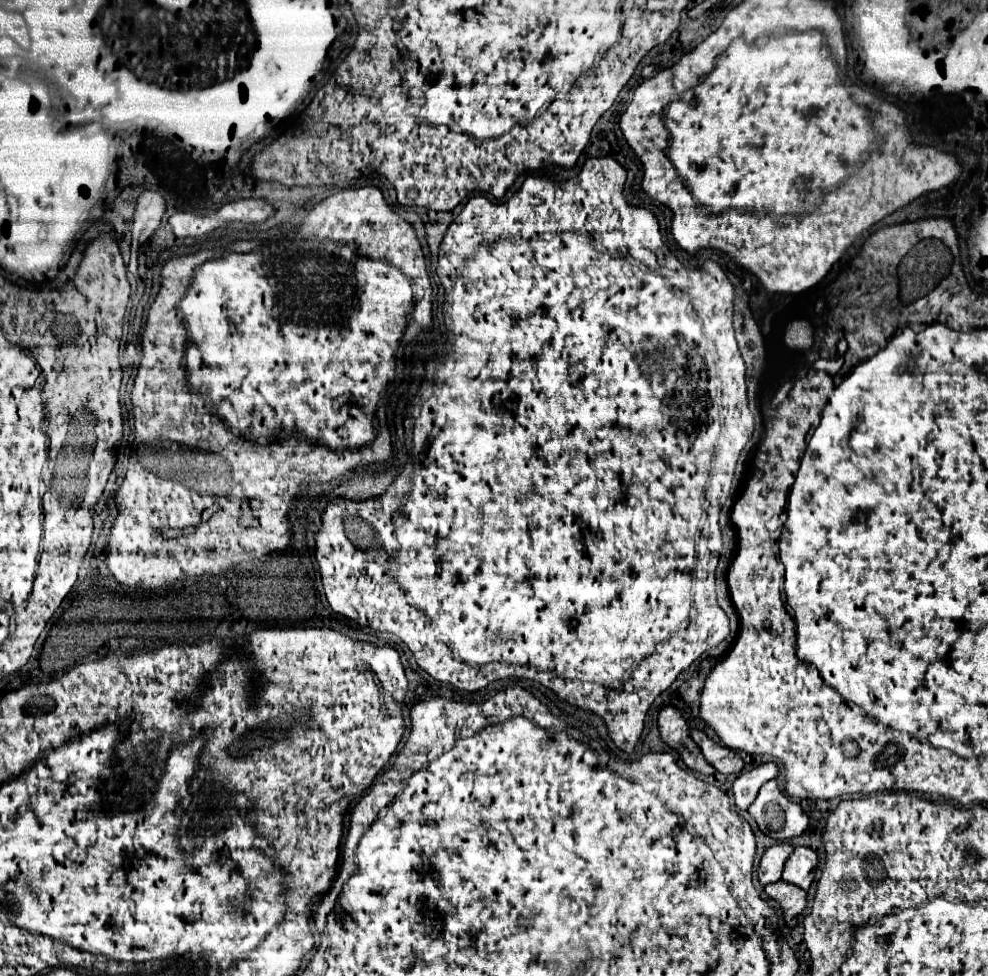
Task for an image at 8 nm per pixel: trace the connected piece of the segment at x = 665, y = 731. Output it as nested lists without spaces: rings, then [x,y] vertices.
[[[675,707],[661,709],[657,723],[659,723],[661,741],[665,741],[671,749],[675,749],[689,769],[703,773],[703,775],[715,773],[715,769],[705,761],[705,757],[701,755],[701,751],[689,737],[689,727]]]

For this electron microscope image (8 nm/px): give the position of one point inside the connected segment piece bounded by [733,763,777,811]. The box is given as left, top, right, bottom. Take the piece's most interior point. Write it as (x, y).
(745, 788)

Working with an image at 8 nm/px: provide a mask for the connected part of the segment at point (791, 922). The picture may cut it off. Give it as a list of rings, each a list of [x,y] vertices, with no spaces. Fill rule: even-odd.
[[[777,881],[773,885],[765,887],[765,893],[775,899],[783,913],[785,913],[785,925],[793,929],[797,925],[797,917],[805,911],[807,905],[807,893],[803,889],[797,889],[785,881]]]

